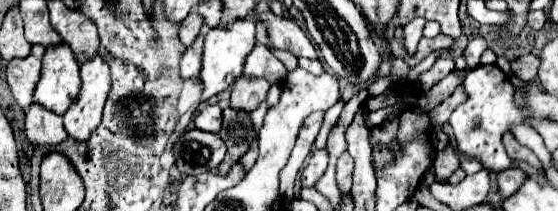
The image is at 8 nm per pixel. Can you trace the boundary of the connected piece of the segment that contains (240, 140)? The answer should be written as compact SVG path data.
M231 107L223 109L223 127L219 131L221 139L227 145L227 155L219 165L219 175L225 175L231 165L249 149L251 141L255 141L255 131L249 119L249 113L235 111Z

